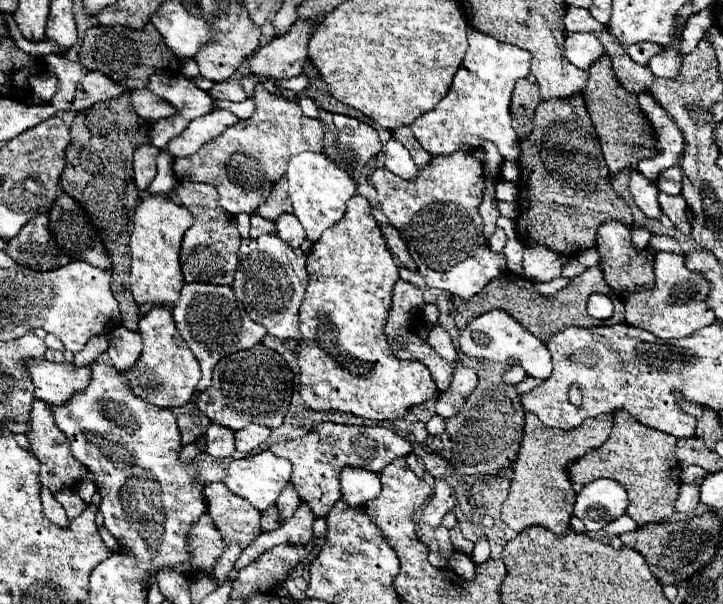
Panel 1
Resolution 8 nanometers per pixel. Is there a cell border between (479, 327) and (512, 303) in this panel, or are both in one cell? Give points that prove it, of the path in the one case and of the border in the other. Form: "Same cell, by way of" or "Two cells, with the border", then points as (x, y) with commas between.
Two cells, with the border (461, 330), (466, 329), (466, 326), (475, 317), (480, 317), (489, 311), (498, 309), (506, 311), (519, 323), (522, 323), (533, 335), (536, 335)

